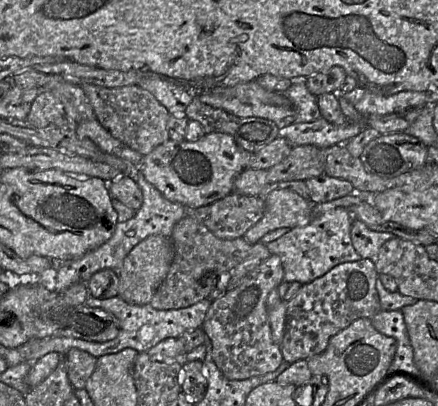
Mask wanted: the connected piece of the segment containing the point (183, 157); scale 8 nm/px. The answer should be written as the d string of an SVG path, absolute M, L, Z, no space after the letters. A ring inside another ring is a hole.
M212 132L189 142L167 140L142 157L138 165L144 178L166 199L196 208L232 192L236 176L247 167L252 153L241 148L231 135Z

